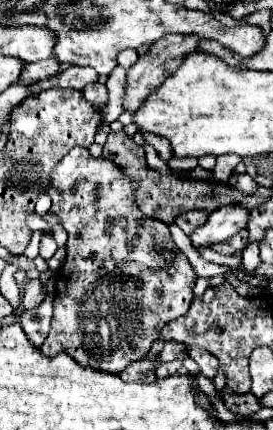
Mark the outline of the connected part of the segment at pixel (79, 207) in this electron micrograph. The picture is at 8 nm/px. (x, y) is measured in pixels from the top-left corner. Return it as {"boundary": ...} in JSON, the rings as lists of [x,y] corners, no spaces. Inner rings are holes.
{"boundary":[[[75,147],[71,149],[65,159],[61,159],[61,163],[57,163],[57,167],[53,169],[53,175],[49,175],[49,187],[45,189],[45,193],[53,199],[53,205],[51,205],[51,213],[57,215],[61,219],[61,225],[63,229],[67,231],[67,261],[63,263],[63,267],[55,273],[55,311],[53,311],[53,321],[51,321],[51,333],[47,337],[47,341],[41,345],[41,353],[47,355],[47,357],[53,357],[55,353],[69,353],[77,363],[81,363],[83,367],[95,367],[95,369],[101,369],[101,371],[107,371],[107,373],[121,373],[131,361],[137,361],[137,359],[143,359],[149,349],[151,349],[151,343],[157,339],[157,329],[161,329],[165,323],[169,323],[171,319],[175,317],[181,317],[187,313],[191,301],[193,301],[193,283],[195,283],[195,273],[193,273],[193,267],[188,262],[187,257],[181,253],[171,236],[167,231],[167,225],[161,223],[159,219],[151,219],[151,217],[145,217],[137,203],[135,203],[134,193],[138,189],[139,183],[133,182],[131,179],[125,179],[125,173],[109,159],[103,159],[103,157],[93,157],[87,149],[83,147]],[[157,247],[167,247],[167,249],[177,251],[176,259],[171,263],[163,261],[162,257],[159,257],[157,253]]]}

